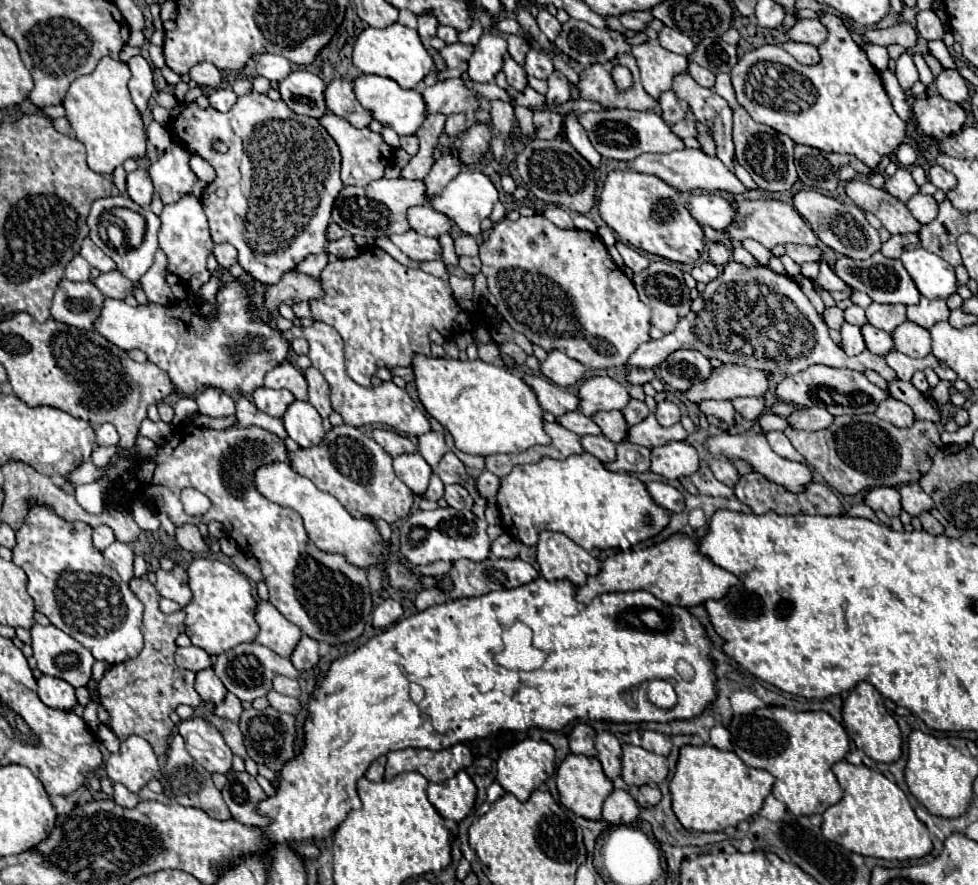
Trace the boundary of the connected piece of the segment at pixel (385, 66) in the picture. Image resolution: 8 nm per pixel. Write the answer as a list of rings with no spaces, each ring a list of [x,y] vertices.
[[[398,22],[384,30],[366,28],[354,44],[352,62],[362,74],[376,74],[376,76],[392,78],[402,88],[416,88],[424,80],[424,76],[434,68],[434,60],[428,54],[428,50],[422,46],[418,32]]]

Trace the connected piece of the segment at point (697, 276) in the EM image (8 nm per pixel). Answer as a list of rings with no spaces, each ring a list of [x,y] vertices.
[[[702,262],[702,264],[698,264],[698,266],[692,268],[692,278],[694,278],[696,282],[708,284],[708,282],[712,282],[716,276],[718,276],[718,268],[716,268],[714,264],[710,264],[710,262]]]

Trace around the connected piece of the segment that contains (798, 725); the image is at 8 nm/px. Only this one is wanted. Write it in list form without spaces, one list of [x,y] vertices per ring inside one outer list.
[[[768,706],[754,710],[748,716],[734,716],[728,730],[732,734],[732,746],[738,758],[742,758],[746,766],[768,770],[776,778],[772,794],[780,802],[784,802],[792,814],[796,816],[822,814],[826,808],[830,808],[842,798],[842,788],[832,772],[832,764],[844,760],[844,756],[850,750],[850,738],[846,730],[828,712],[790,712],[782,706]]]

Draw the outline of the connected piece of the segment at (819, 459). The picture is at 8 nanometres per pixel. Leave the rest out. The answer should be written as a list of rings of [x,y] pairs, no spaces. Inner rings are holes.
[[[864,414],[864,416],[836,416],[834,424],[826,430],[818,432],[804,432],[804,430],[784,430],[792,446],[806,458],[806,462],[824,476],[824,480],[840,494],[844,496],[854,496],[862,490],[876,488],[876,486],[900,486],[900,484],[910,484],[918,482],[922,474],[928,472],[932,466],[934,454],[944,446],[940,442],[940,432],[934,422],[924,422],[916,420],[910,428],[896,428],[874,414]]]

